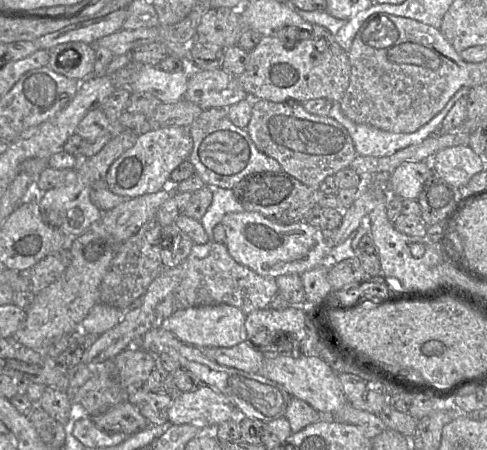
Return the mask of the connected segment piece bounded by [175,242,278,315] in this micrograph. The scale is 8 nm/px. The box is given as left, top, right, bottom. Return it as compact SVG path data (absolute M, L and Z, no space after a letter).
M212 242L212 248L209 255L205 258L187 258L183 261L182 279L175 289L175 310L203 306L228 304L240 309L245 315L269 307L271 300L278 293L278 287L275 278L264 277L250 268L235 261L226 247L226 245Z

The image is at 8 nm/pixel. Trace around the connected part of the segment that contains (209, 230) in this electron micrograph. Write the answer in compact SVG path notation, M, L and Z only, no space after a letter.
M211 187L213 193L212 203L201 219L209 241L213 241L213 230L229 213L243 212L245 209L237 200L232 189Z

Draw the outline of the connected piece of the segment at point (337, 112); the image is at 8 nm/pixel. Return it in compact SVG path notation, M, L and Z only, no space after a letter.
M469 87L460 88L435 117L413 133L392 133L369 125L356 124L342 113L339 102L333 102L329 117L346 128L358 155L385 157L405 147L419 144L431 134L437 132L441 122L456 101L466 96L469 90Z

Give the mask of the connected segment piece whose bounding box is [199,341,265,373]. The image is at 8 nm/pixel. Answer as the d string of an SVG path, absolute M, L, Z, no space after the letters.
M248 341L233 347L199 347L202 353L216 363L250 373L260 373L265 354Z

